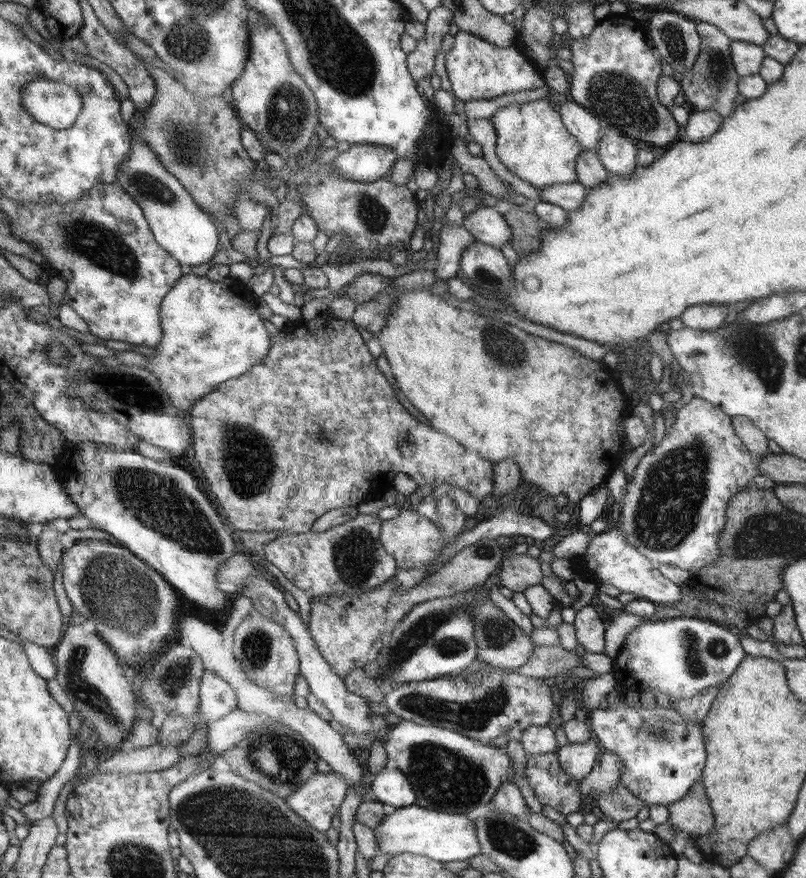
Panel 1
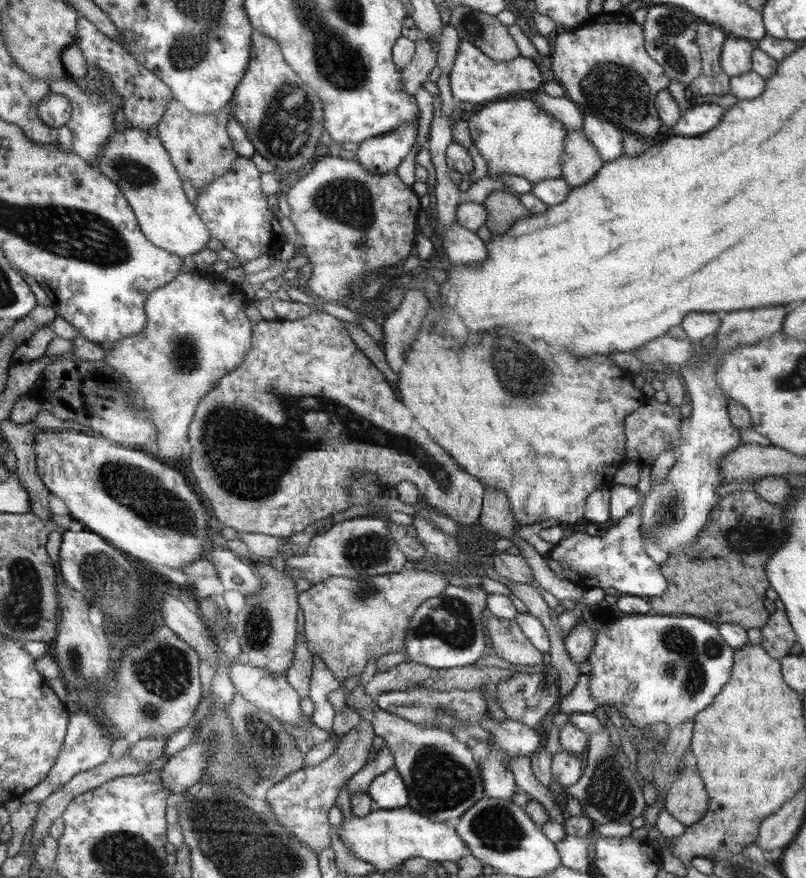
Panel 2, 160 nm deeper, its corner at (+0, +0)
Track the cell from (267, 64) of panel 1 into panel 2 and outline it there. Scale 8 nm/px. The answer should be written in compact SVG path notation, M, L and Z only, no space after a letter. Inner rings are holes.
M256 30L252 34L252 61L246 70L238 98L228 108L248 133L248 138L261 154L277 167L277 172L298 172L314 158L322 134L322 102L317 92L286 63L281 46Z

